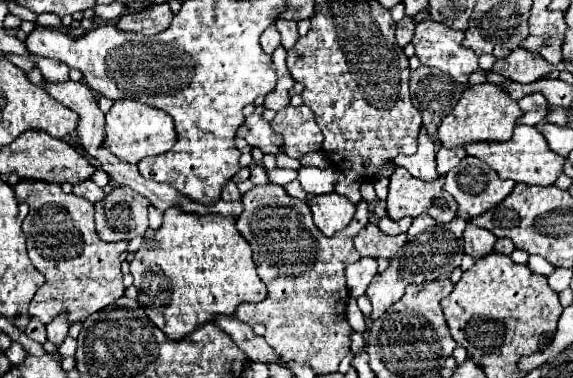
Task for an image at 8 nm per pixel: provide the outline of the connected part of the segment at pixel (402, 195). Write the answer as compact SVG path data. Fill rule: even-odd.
M401 166L395 168L393 176L391 176L391 184L389 184L389 196L387 196L387 216L393 220L399 220L403 216L419 216L427 212L431 218L435 218L437 222L449 222L457 216L457 202L453 200L453 196L449 196L449 192L443 190L443 178L439 176L437 180L417 180L415 176L409 176L409 172Z

